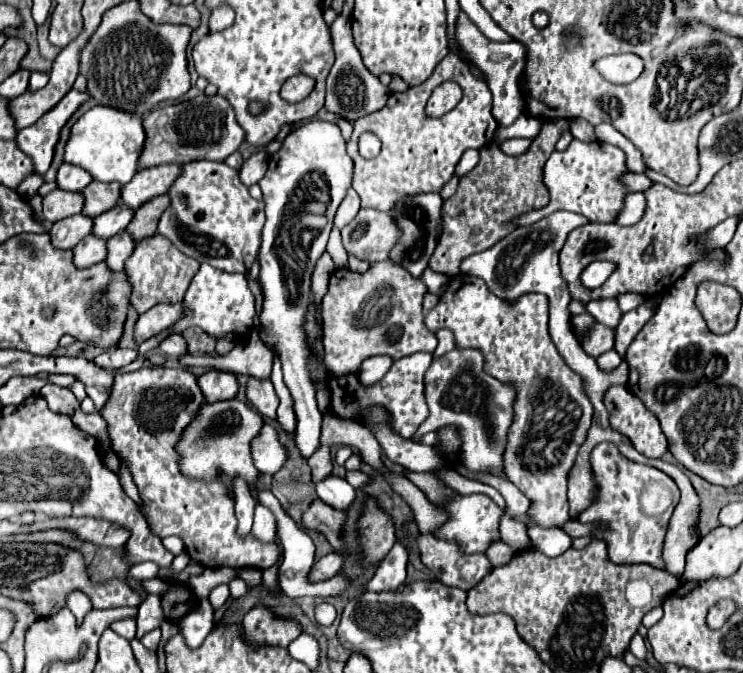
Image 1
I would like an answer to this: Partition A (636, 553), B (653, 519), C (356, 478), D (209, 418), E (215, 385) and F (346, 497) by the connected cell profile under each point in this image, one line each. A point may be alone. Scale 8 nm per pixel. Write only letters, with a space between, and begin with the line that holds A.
A B
C
D
E
F

